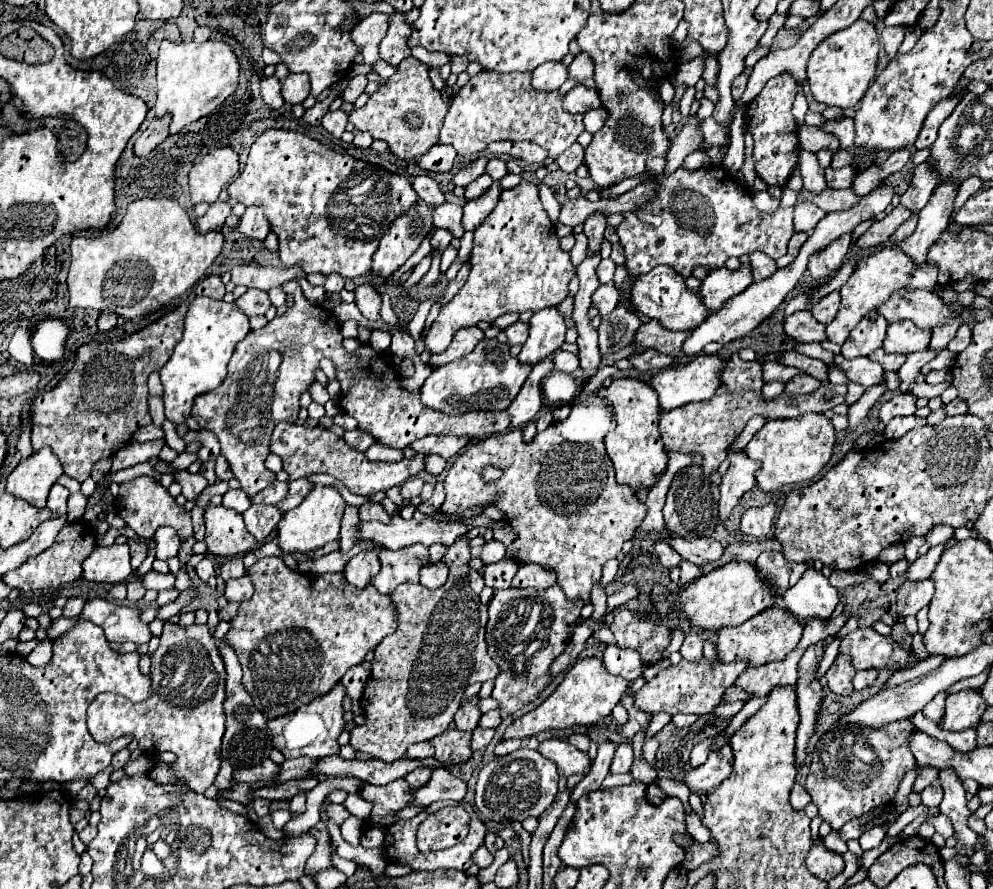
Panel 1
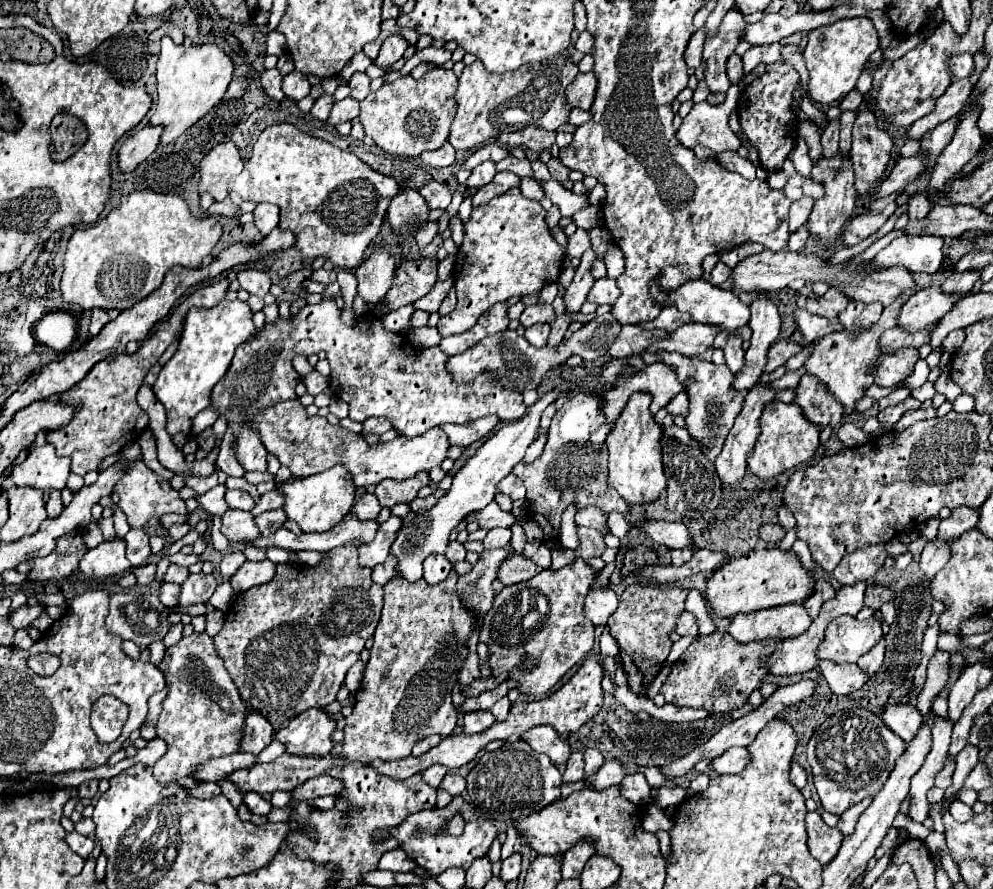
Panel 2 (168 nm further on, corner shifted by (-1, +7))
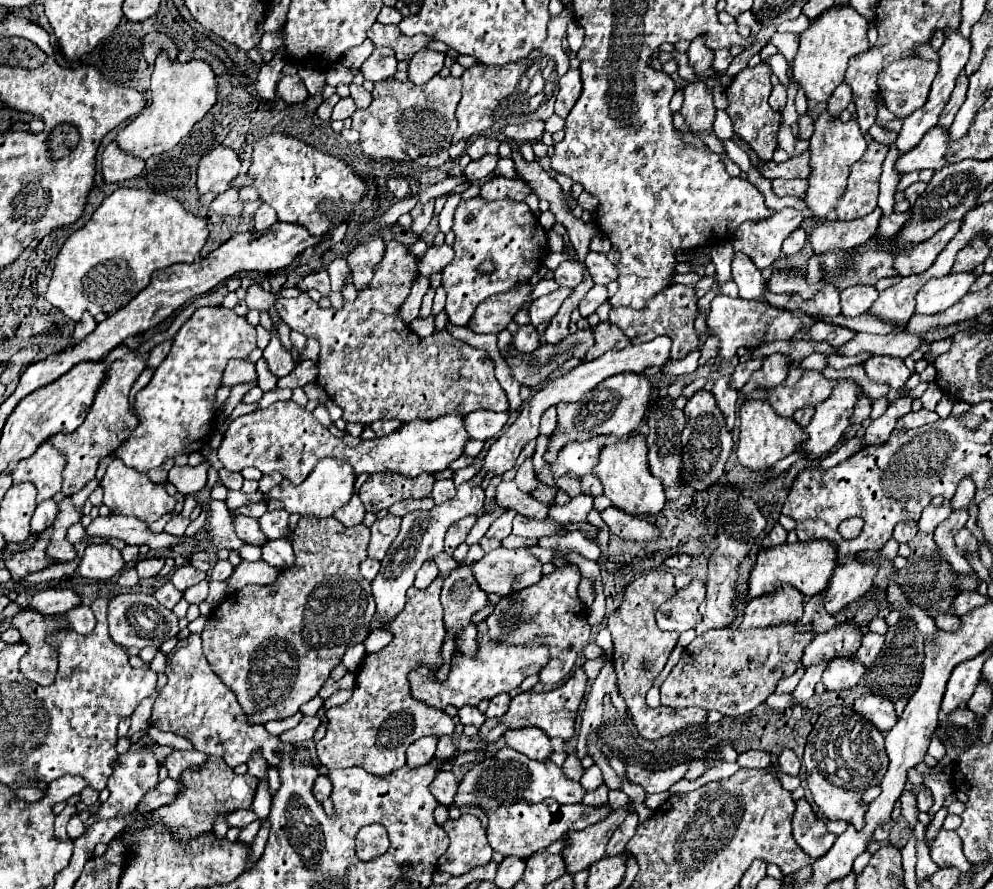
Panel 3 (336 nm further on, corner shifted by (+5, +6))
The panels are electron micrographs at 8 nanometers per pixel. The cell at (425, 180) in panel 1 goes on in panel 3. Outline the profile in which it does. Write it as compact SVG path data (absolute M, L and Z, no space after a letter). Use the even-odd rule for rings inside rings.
M429 200L429 202L425 202L425 204L415 204L415 208L409 212L411 216L413 216L413 226L411 226L411 230L415 232L415 234L421 234L425 228L427 228L427 224L431 222L431 216L433 216L433 206L435 206L435 200Z

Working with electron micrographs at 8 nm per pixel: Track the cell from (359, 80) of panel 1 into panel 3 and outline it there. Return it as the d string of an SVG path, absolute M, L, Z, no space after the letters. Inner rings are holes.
M349 84L351 88L351 98L355 100L357 108L367 108L371 104L371 94L363 88L363 86L357 86L357 84Z

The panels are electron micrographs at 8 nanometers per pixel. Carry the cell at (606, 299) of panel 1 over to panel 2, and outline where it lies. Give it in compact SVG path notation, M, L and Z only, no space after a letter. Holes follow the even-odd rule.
M601 277L595 281L595 285L591 287L589 295L587 295L587 301L589 303L595 303L595 305L613 305L619 297L619 287L617 287L617 281L615 279L609 279L609 277Z

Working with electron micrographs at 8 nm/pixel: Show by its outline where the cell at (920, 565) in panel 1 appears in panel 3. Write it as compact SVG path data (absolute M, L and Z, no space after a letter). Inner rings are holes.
M967 478L967 480L963 480L961 484L959 484L959 488L957 488L957 494L953 496L953 500L951 500L951 510L953 512L957 512L957 510L967 510L969 506L971 506L971 502L973 502L973 498L975 498L975 486L973 486L973 482Z

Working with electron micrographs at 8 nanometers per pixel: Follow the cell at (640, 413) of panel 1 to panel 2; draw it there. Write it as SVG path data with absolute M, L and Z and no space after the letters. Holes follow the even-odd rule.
M633 393L619 417L613 425L611 433L607 435L609 447L609 475L607 483L617 489L617 493L629 503L651 503L659 497L665 489L667 481L663 475L661 463L661 427L655 423L653 415L649 413L651 397L647 393Z

